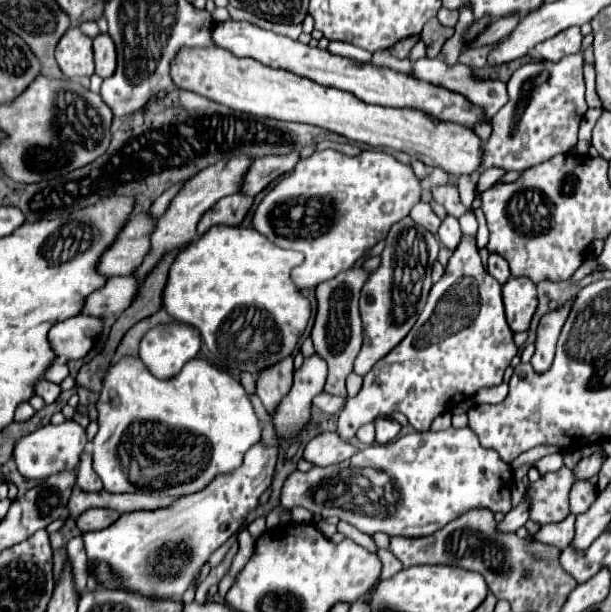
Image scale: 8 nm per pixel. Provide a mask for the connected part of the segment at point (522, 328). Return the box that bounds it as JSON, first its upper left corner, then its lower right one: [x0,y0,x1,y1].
[502,278,538,332]

